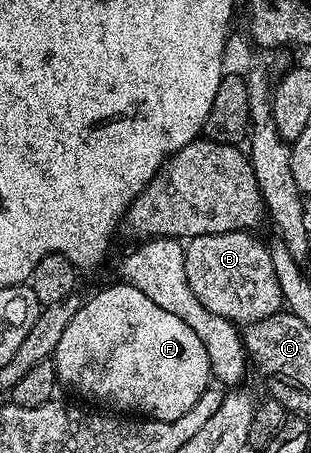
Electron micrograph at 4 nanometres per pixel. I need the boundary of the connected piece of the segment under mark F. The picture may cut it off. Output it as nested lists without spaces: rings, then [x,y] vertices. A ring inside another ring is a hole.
[[[123,281],[116,283],[115,287],[106,287],[91,299],[87,298],[76,317],[68,321],[68,329],[61,334],[60,345],[56,345],[52,356],[56,373],[64,377],[64,387],[75,391],[82,399],[99,403],[94,404],[99,408],[130,417],[176,421],[176,417],[184,417],[211,386],[208,355],[203,351],[199,337],[180,317],[160,309],[133,285]]]

